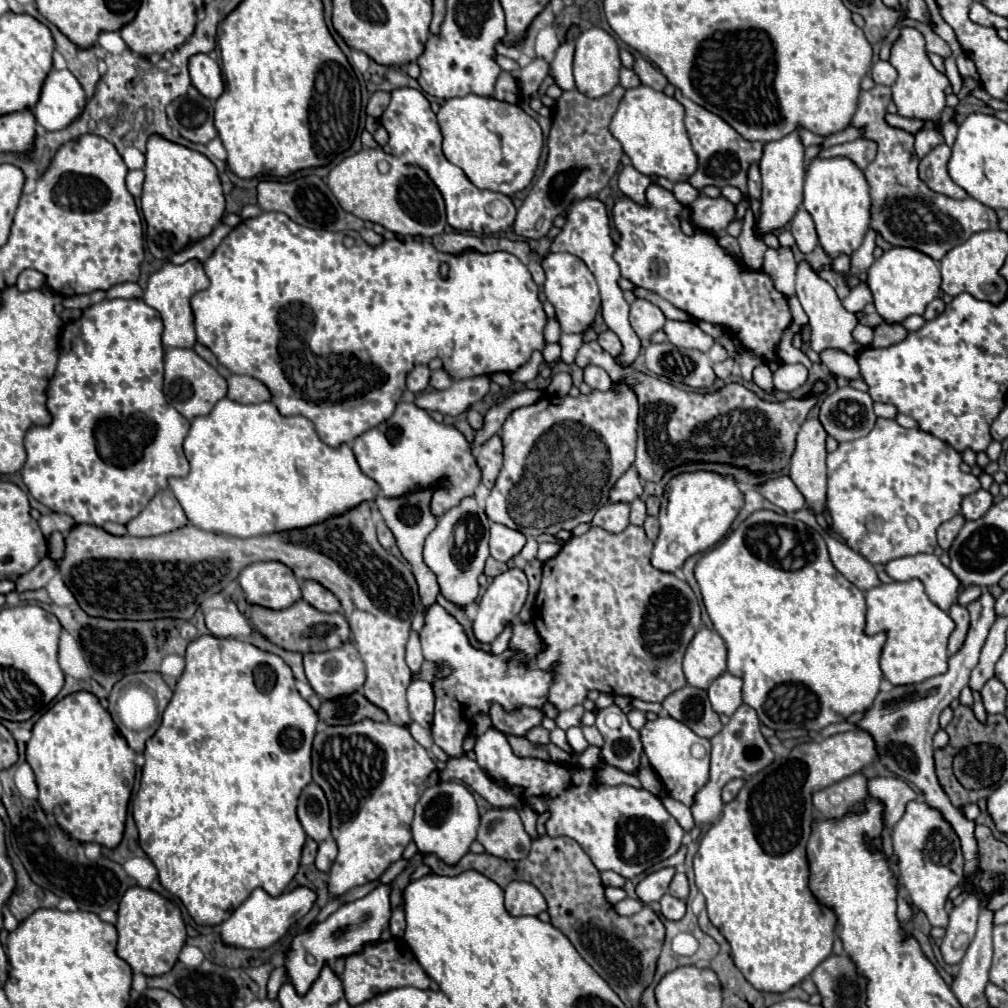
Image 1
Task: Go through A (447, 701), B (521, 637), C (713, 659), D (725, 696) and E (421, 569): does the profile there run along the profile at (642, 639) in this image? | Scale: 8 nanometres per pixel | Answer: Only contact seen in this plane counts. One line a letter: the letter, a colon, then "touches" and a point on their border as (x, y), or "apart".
A: touches (546, 669)
B: touches (540, 639)
C: touches (683, 656)
D: apart
E: apart

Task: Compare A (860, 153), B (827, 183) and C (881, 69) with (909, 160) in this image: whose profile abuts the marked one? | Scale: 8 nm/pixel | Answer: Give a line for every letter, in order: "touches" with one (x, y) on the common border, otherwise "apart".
A: touches (876, 149)
B: touches (869, 196)
C: touches (883, 85)

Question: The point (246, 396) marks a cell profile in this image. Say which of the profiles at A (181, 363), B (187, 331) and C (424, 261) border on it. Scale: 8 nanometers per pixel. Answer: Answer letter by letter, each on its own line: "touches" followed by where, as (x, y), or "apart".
A: touches (227, 387)
B: apart
C: touches (258, 381)

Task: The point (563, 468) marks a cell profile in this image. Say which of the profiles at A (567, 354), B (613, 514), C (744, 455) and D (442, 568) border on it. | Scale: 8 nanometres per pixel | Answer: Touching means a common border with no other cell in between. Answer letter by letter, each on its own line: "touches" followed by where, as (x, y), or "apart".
A: apart
B: touches (597, 511)
C: touches (637, 417)
D: touches (488, 516)

